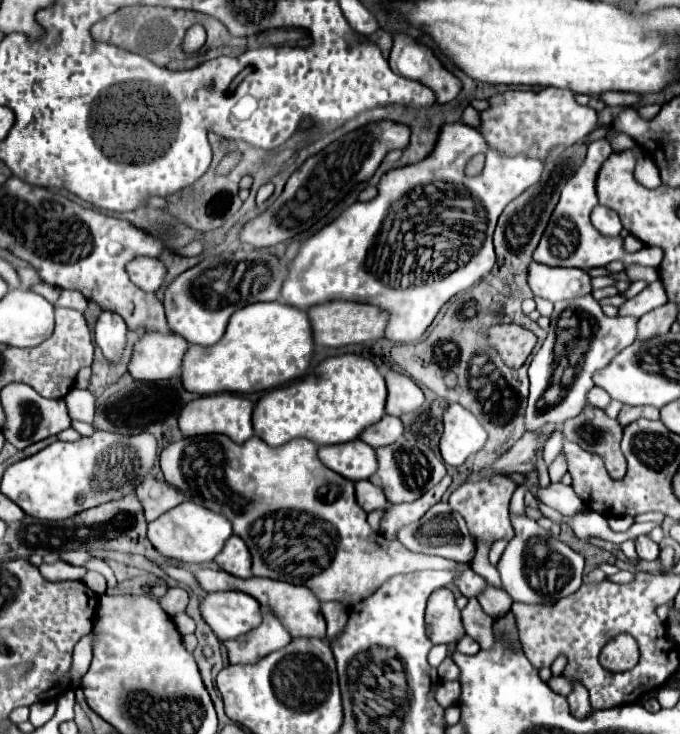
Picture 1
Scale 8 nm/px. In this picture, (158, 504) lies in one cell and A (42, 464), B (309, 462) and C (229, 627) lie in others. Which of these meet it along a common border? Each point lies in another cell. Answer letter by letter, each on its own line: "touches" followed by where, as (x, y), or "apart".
A: touches (140, 482)
B: touches (174, 487)
C: apart

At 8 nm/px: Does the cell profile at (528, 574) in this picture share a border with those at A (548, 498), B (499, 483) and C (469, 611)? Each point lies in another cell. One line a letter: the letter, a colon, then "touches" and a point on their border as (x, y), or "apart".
A: apart
B: touches (512, 527)
C: apart

